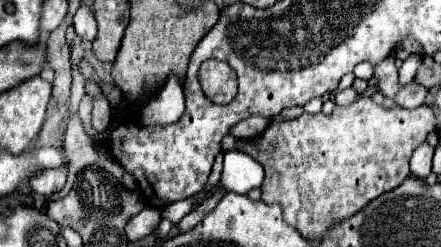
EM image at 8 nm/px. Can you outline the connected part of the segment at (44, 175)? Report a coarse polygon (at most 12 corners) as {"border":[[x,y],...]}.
{"border":[[67,169],[41,171],[29,183],[37,195],[63,189]]}

